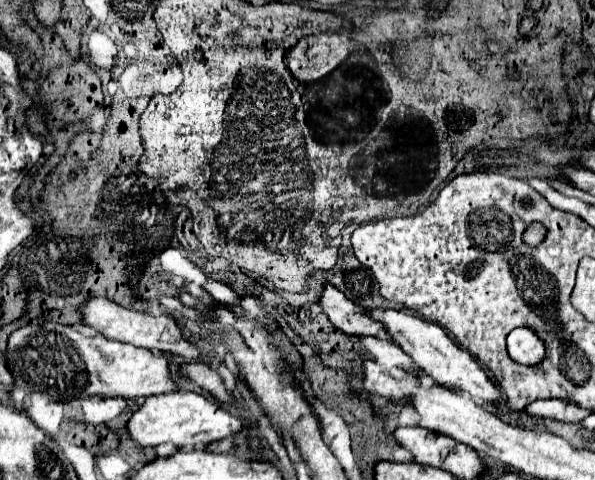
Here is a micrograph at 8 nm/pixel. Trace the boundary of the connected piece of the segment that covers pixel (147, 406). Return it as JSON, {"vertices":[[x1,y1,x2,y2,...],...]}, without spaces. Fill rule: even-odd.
{"vertices":[[172,391,146,397,128,419,126,431,130,439,142,447,154,447,158,443,174,443,176,447,202,447,240,431,242,425,242,419,230,415,216,401,210,401,192,391]]}

